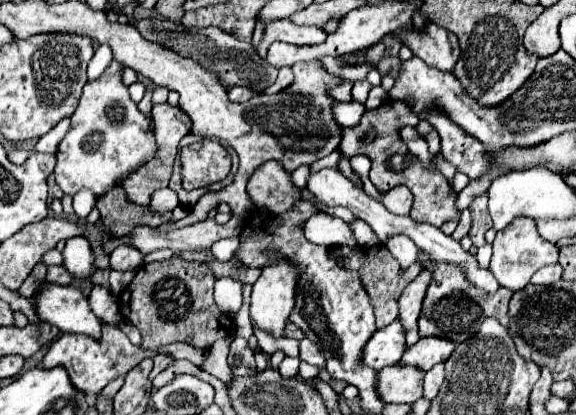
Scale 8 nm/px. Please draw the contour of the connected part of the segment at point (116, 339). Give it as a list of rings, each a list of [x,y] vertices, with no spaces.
[[[103,323],[101,339],[85,337],[85,335],[79,335],[79,333],[63,333],[59,339],[55,339],[51,343],[47,355],[43,357],[43,367],[51,369],[51,367],[57,367],[57,365],[63,365],[77,389],[81,389],[87,395],[91,395],[91,393],[95,395],[109,381],[125,375],[129,369],[139,365],[145,357],[155,357],[155,355],[157,353],[153,353],[153,351],[145,351],[141,347],[135,347],[127,339],[127,335],[119,329],[119,325]]]

